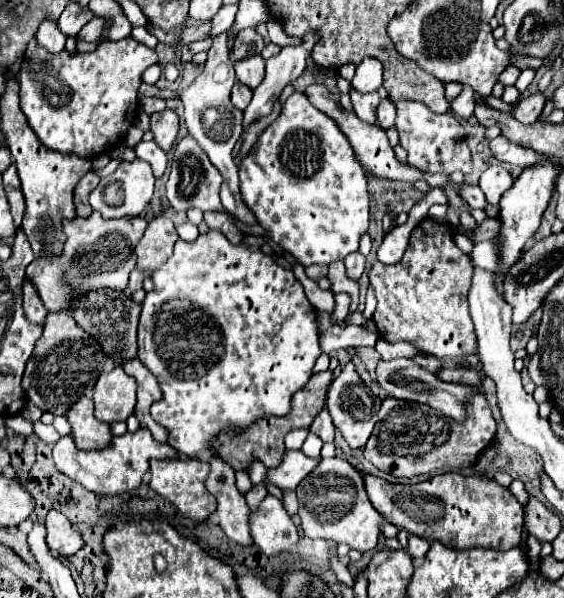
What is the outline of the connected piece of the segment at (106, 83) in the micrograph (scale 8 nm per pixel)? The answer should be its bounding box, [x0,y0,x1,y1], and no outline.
[18,36,158,158]

